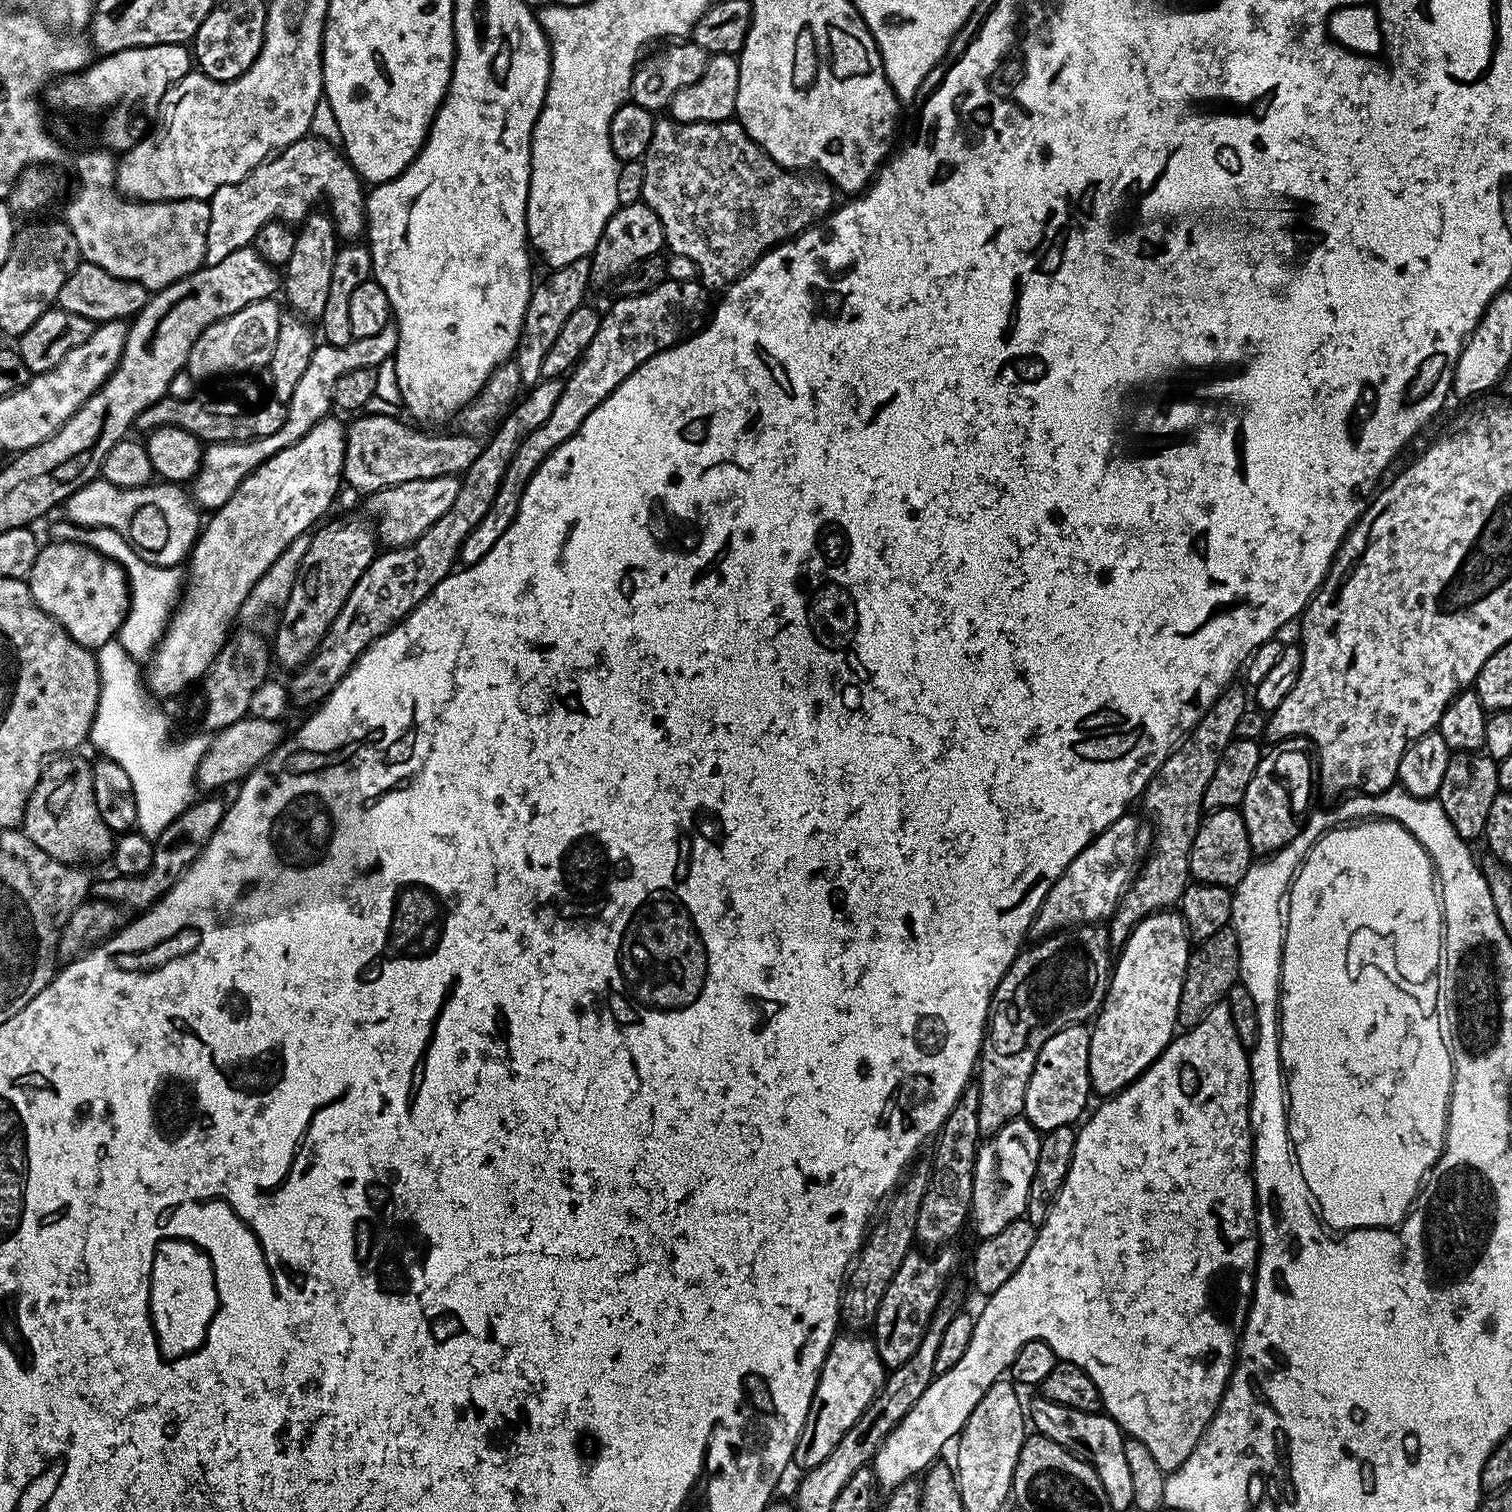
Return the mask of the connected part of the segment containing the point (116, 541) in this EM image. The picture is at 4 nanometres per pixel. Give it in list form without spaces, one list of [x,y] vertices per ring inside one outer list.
[[[59,518],[49,526],[48,532],[53,541],[71,540],[77,544],[84,544],[87,548],[93,548],[95,552],[105,556],[107,560],[113,560],[124,570],[128,577],[128,613],[122,622],[118,633],[120,644],[137,662],[151,657],[155,647],[164,635],[164,629],[168,627],[168,621],[172,619],[173,611],[182,595],[182,572],[179,567],[159,568],[134,554],[134,550],[118,534],[118,530],[109,528],[77,528],[66,518]]]

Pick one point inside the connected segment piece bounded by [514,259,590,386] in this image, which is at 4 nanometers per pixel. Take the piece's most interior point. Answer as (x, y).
(562, 292)

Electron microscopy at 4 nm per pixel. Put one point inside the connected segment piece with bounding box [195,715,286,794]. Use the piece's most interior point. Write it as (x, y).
(233, 753)

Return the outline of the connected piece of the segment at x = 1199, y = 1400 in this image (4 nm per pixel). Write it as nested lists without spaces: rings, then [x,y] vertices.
[[[1221,1002],[1218,1006],[1214,1006],[1214,1010],[1210,1010],[1210,1014],[1206,1014],[1206,1018],[1202,1018],[1202,1022],[1198,1022],[1198,1026],[1181,1031],[1179,1035],[1171,1040],[1162,1055],[1159,1056],[1158,1059],[1156,1059],[1155,1062],[1139,1076],[1139,1078],[1132,1081],[1127,1088],[1122,1089],[1120,1092],[1115,1093],[1107,1097],[1103,1102],[1100,1102],[1104,1104],[1098,1105],[1096,1113],[1094,1113],[1092,1117],[1089,1115],[1087,1119],[1079,1125],[1076,1134],[1076,1145],[1074,1146],[1074,1158],[1070,1162],[1070,1174],[1066,1174],[1066,1182],[1062,1186],[1058,1198],[1052,1204],[1052,1209],[1046,1218],[1046,1222],[1037,1227],[1034,1246],[1030,1246],[1030,1254],[1026,1254],[1026,1259],[1022,1261],[1022,1266],[1018,1266],[1018,1270],[1010,1278],[1010,1282],[1006,1282],[1006,1286],[1001,1286],[995,1294],[987,1297],[987,1299],[983,1301],[984,1309],[982,1309],[981,1312],[978,1312],[978,1315],[976,1316],[974,1335],[970,1338],[970,1346],[967,1348],[966,1354],[962,1354],[961,1360],[959,1360],[955,1366],[950,1366],[950,1370],[939,1373],[936,1379],[930,1382],[930,1386],[926,1386],[926,1394],[922,1394],[922,1398],[918,1398],[918,1402],[914,1402],[910,1414],[906,1414],[906,1418],[902,1418],[902,1422],[898,1422],[898,1426],[894,1426],[894,1430],[882,1442],[876,1459],[873,1460],[870,1465],[870,1467],[876,1471],[876,1483],[881,1489],[891,1490],[896,1488],[902,1482],[919,1477],[921,1473],[931,1468],[934,1461],[939,1457],[936,1455],[938,1455],[948,1443],[949,1447],[949,1445],[959,1437],[961,1430],[964,1429],[966,1422],[970,1418],[970,1414],[974,1414],[974,1406],[978,1406],[978,1402],[982,1402],[982,1394],[986,1394],[986,1390],[990,1385],[996,1380],[1001,1379],[1001,1377],[1011,1369],[1014,1358],[1018,1354],[1018,1350],[1022,1350],[1022,1346],[1031,1340],[1046,1342],[1056,1351],[1056,1355],[1061,1361],[1078,1366],[1082,1370],[1086,1370],[1086,1374],[1090,1374],[1090,1378],[1094,1378],[1094,1386],[1098,1386],[1098,1394],[1100,1395],[1100,1403],[1103,1411],[1118,1425],[1118,1427],[1120,1427],[1120,1431],[1124,1433],[1125,1437],[1142,1442],[1142,1446],[1146,1446],[1146,1450],[1150,1450],[1150,1455],[1153,1456],[1154,1462],[1158,1462],[1158,1466],[1162,1466],[1162,1470],[1166,1474],[1173,1472],[1176,1468],[1180,1468],[1182,1462],[1186,1462],[1186,1458],[1190,1458],[1190,1454],[1198,1446],[1202,1434],[1207,1430],[1208,1423],[1215,1418],[1216,1411],[1220,1405],[1220,1399],[1224,1397],[1224,1391],[1228,1389],[1228,1381],[1232,1378],[1232,1369],[1236,1363],[1240,1333],[1244,1330],[1244,1323],[1248,1317],[1248,1310],[1252,1307],[1252,1294],[1256,1283],[1256,1258],[1260,1254],[1260,1238],[1256,1235],[1256,1187],[1252,1181],[1254,1125],[1250,1118],[1250,1114],[1248,1113],[1253,1091],[1254,1085],[1252,1082],[1252,1066],[1250,1063],[1249,1049],[1245,1048],[1244,1043],[1238,1038],[1238,1030],[1234,1030],[1234,1018],[1230,1018],[1230,1006],[1227,1002]]]

